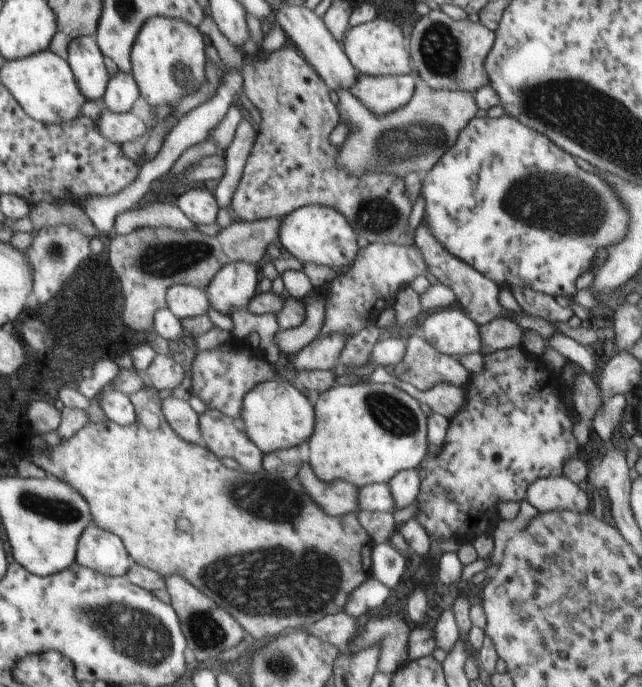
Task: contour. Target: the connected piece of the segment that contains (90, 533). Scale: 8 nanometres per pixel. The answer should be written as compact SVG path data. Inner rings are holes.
M93 524L82 532L75 563L107 576L123 576L130 569L128 550L121 538Z

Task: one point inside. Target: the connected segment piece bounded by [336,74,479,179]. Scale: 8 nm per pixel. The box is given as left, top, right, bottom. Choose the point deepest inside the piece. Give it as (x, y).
(413, 138)

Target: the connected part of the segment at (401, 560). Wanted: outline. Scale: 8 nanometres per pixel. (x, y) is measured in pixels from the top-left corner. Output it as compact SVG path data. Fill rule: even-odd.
M386 542L374 545L371 553L371 578L380 580L392 589L400 582L406 570L406 560L400 552L393 548L393 544Z

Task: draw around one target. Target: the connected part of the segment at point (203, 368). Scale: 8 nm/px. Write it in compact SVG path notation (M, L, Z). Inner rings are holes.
M239 343L239 347L212 348L212 350L200 350L192 360L190 366L192 376L192 394L198 396L210 409L218 410L236 421L240 421L240 410L246 392L249 392L260 382L275 380L276 370L264 357L258 356L249 348L247 343Z

